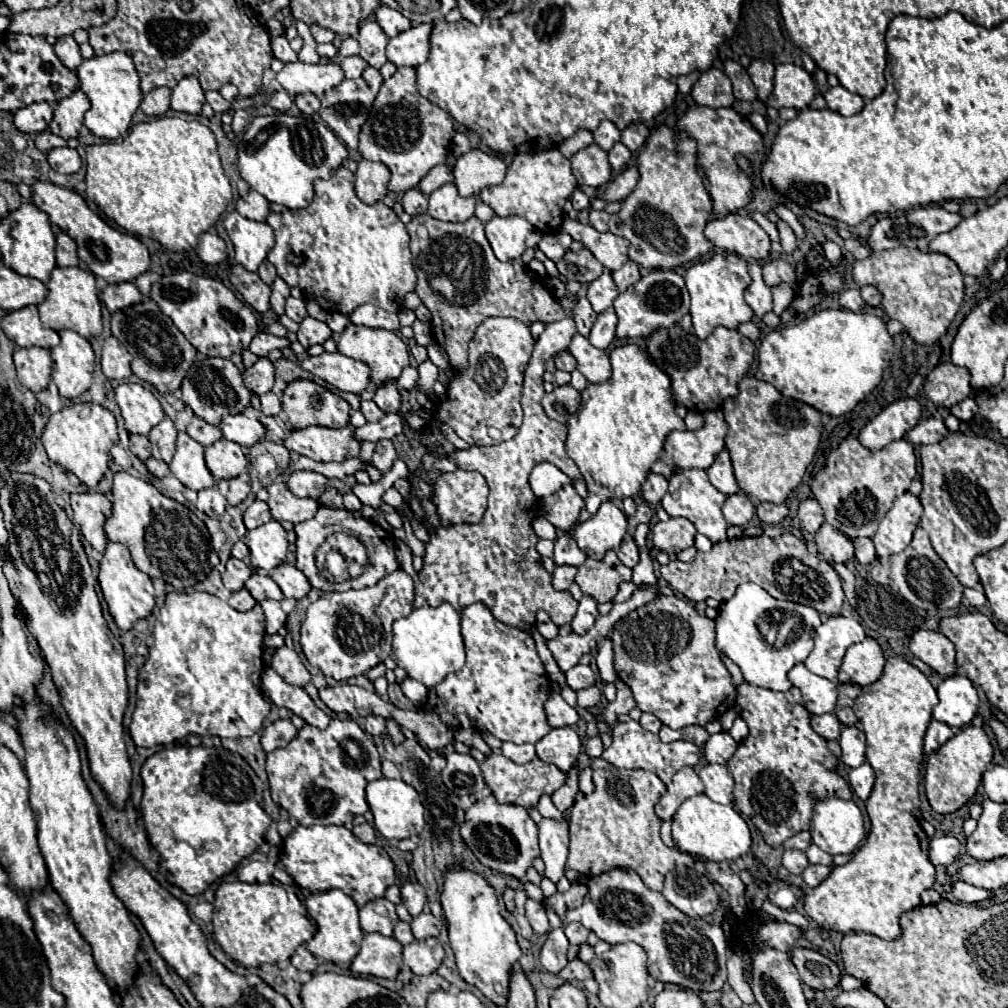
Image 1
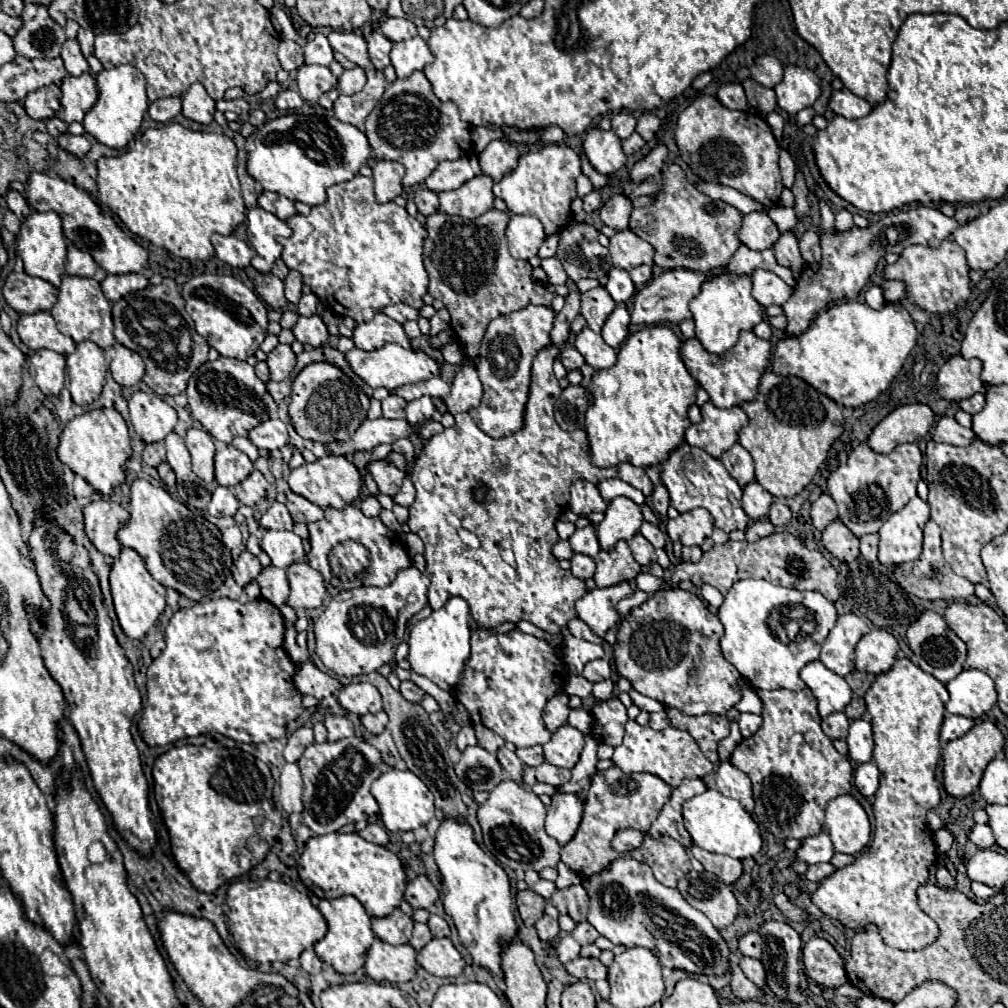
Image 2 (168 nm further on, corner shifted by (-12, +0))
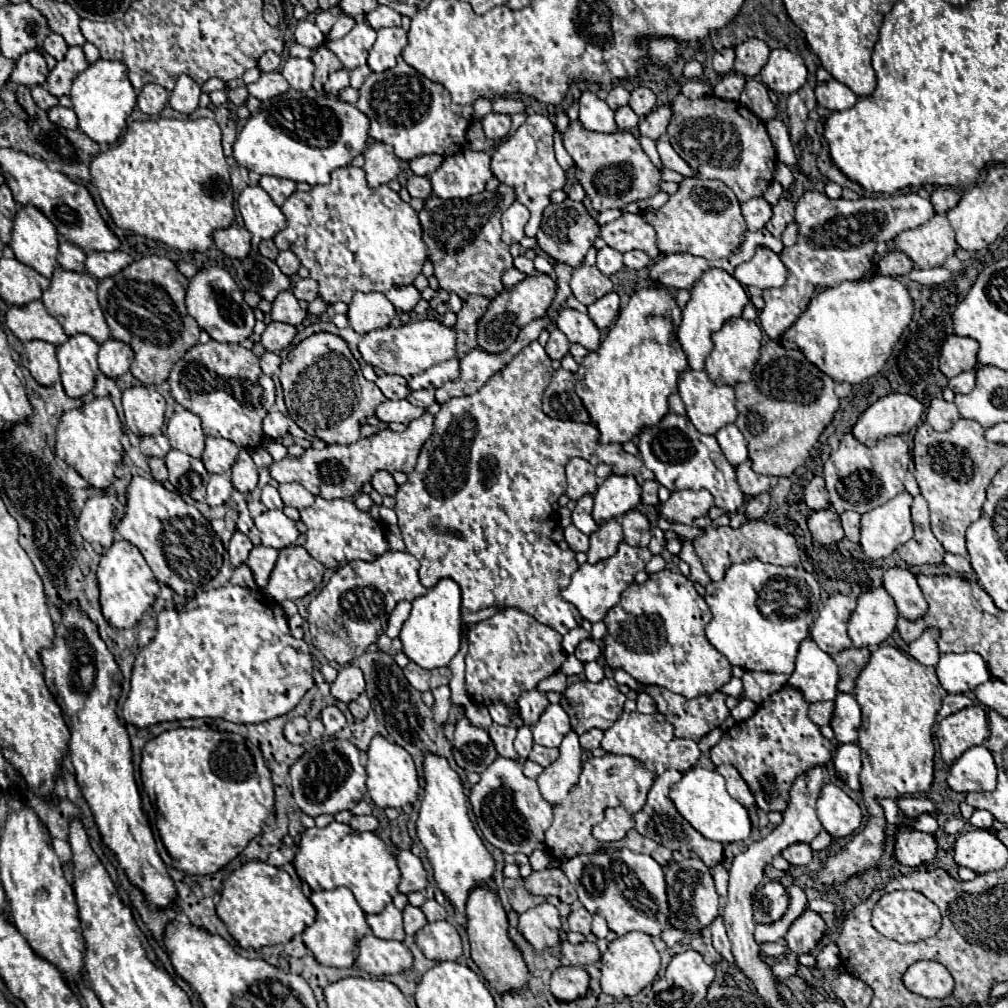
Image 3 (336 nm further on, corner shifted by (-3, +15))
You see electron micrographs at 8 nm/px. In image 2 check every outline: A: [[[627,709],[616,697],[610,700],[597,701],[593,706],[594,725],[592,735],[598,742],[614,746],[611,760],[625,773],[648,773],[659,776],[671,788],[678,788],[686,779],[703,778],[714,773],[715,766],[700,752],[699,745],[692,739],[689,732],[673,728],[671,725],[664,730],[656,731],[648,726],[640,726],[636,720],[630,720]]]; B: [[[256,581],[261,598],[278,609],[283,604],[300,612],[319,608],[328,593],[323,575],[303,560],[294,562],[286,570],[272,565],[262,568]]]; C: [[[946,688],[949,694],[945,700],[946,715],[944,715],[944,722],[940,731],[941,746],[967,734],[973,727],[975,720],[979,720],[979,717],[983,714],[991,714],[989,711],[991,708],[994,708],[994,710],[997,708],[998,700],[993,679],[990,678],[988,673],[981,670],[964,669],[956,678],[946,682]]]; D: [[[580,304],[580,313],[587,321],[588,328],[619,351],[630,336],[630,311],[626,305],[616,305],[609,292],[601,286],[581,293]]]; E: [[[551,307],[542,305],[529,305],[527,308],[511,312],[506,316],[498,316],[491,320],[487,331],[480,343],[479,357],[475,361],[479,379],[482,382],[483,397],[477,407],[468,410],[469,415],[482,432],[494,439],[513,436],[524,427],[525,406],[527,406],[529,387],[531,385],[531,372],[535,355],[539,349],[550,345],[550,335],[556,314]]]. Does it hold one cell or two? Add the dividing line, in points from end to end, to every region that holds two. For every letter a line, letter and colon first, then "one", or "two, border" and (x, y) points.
A: two, border (629, 719), (624, 724), (624, 732), (620, 744), (614, 747)
B: two, border (286, 570), (289, 585), (286, 603)
C: two, border (946, 713), (964, 715), (974, 720)
D: two, border (616, 305), (602, 324), (600, 333)
E: one

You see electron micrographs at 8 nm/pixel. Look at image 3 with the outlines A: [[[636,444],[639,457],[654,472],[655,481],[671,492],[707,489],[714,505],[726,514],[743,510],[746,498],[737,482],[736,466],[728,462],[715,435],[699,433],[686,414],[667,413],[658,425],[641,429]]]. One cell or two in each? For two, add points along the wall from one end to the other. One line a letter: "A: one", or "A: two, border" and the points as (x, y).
A: one

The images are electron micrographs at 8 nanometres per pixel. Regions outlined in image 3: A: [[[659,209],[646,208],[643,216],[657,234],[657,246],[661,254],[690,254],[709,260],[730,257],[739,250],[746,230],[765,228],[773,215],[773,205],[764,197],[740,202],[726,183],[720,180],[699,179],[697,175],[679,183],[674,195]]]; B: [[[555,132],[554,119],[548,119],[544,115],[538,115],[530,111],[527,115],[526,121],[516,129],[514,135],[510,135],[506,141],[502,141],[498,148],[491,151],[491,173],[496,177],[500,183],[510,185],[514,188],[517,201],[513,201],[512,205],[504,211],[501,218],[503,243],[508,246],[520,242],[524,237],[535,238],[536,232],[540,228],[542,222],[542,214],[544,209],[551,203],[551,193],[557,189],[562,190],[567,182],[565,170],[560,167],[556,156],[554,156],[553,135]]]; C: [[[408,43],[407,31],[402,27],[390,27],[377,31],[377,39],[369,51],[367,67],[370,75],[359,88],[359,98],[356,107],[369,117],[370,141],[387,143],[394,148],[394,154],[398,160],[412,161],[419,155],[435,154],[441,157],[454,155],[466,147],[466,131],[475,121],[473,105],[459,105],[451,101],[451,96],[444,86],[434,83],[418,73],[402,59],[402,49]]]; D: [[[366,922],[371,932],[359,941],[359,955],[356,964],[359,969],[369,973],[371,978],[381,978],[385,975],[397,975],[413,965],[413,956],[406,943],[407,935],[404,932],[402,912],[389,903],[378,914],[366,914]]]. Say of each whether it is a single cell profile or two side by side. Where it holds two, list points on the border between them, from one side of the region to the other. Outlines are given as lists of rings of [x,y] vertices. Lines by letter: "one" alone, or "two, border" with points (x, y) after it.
A: two, border (741, 202), (740, 212), (747, 229)
B: two, border (517, 200), (529, 212), (523, 227), (525, 236)
C: two, border (400, 56), (396, 58), (395, 64), (391, 68), (381, 72), (371, 72)
D: two, border (370, 932), (381, 938), (405, 942)

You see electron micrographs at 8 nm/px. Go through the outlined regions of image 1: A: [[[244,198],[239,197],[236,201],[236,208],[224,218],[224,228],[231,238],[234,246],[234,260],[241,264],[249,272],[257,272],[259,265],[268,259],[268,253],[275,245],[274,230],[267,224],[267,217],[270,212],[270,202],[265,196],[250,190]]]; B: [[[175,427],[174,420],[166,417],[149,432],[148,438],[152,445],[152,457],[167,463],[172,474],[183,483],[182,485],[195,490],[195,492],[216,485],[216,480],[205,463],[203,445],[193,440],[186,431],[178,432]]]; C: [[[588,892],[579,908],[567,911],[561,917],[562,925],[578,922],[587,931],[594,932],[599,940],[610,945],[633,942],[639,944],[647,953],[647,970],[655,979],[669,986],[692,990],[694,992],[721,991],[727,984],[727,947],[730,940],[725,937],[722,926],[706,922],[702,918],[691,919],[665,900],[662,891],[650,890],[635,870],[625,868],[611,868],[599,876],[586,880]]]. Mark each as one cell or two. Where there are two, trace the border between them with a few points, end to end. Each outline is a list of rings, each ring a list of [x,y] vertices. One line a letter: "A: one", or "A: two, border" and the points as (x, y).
A: two, border (235, 211), (238, 211), (248, 219), (266, 221)
B: two, border (178, 432), (174, 454), (168, 464)
C: one

